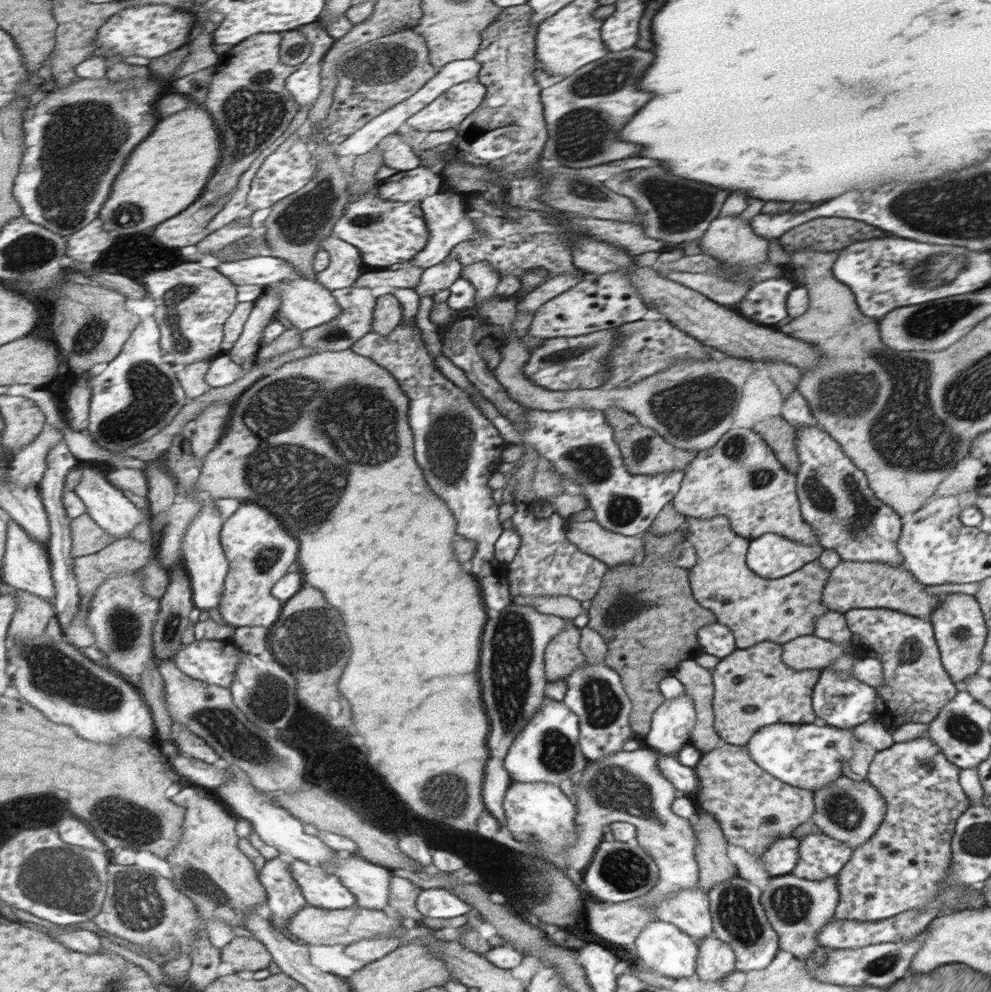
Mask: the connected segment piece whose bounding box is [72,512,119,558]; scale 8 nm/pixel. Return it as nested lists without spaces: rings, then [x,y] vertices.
[[[89,512],[73,519],[72,532],[74,532],[73,555],[76,558],[96,554],[119,540],[102,528]]]

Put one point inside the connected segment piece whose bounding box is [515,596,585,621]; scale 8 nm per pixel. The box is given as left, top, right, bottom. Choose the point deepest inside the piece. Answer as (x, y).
(568, 608)

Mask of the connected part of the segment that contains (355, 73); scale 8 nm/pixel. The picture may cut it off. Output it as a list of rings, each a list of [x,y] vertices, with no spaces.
[[[412,29],[388,35],[360,46],[339,67],[339,88],[329,116],[331,138],[356,134],[389,108],[410,99],[440,72],[431,62],[424,37]]]

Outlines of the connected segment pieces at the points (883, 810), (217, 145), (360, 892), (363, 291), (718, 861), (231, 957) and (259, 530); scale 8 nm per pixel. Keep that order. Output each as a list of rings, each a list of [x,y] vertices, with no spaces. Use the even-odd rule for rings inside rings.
[[[840,775],[836,782],[828,783],[826,787],[816,789],[814,800],[816,812],[810,822],[818,827],[821,833],[843,841],[850,845],[852,850],[863,847],[879,831],[887,815],[887,801],[879,788],[870,781],[858,782],[845,775]]]
[[[192,102],[188,110],[162,120],[152,136],[136,148],[124,176],[116,178],[112,196],[103,208],[104,228],[114,238],[144,232],[188,210],[206,190],[223,162],[220,130],[207,107]]]
[[[360,856],[338,858],[338,863],[330,865],[332,873],[342,878],[358,897],[362,908],[388,910],[388,892],[390,892],[391,870],[376,866]]]
[[[352,286],[331,292],[338,299],[340,306],[344,308],[344,313],[338,320],[332,320],[330,324],[322,324],[318,328],[304,332],[303,346],[312,348],[316,353],[343,352],[353,349],[360,339],[369,334],[372,329],[374,307],[378,304],[378,298],[372,295],[370,288]]]
[[[698,808],[698,824],[695,834],[698,838],[698,864],[702,871],[698,887],[706,892],[716,884],[724,883],[736,877],[736,866],[726,856],[726,840],[722,830],[712,816]]]
[[[237,937],[222,952],[223,962],[230,962],[238,972],[247,975],[270,968],[270,964],[275,962],[268,946],[255,937]]]
[[[253,501],[243,502],[238,512],[225,521],[223,530],[223,547],[231,560],[231,574],[227,578],[227,587],[222,606],[217,611],[218,617],[236,627],[266,626],[269,628],[268,649],[275,659],[279,659],[270,644],[270,630],[283,615],[284,602],[275,596],[276,584],[290,568],[296,564],[301,553],[300,540],[290,534],[284,524],[266,508]]]

